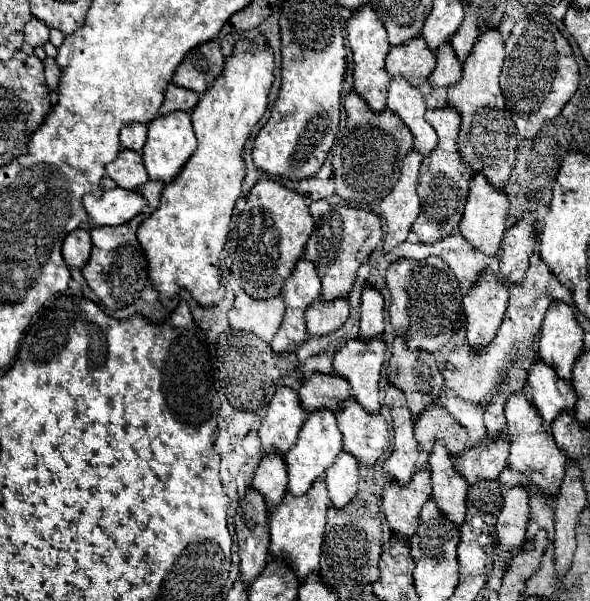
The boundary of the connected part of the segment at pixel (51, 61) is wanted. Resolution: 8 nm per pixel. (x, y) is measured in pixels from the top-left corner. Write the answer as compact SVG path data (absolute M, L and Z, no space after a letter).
M47 56L43 60L43 66L45 66L45 80L47 80L47 86L57 90L57 82L59 82L59 66L55 64L55 58Z

